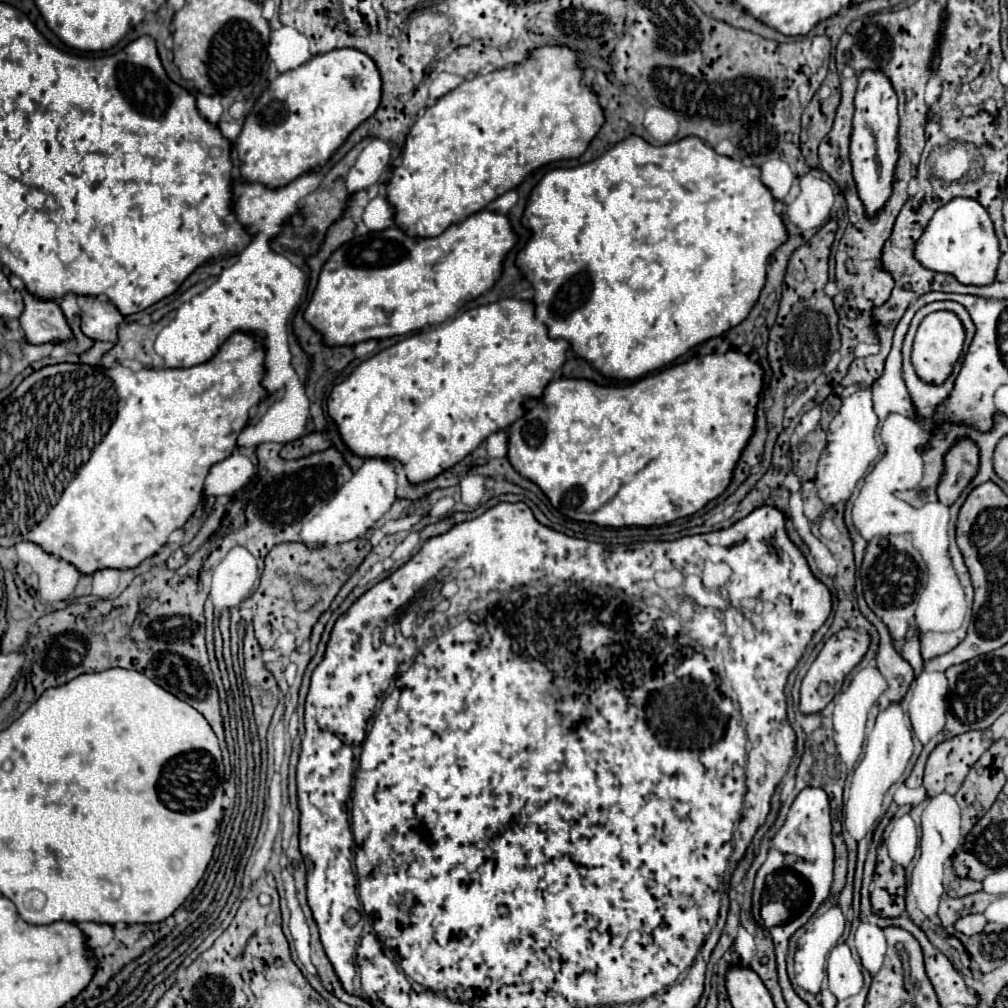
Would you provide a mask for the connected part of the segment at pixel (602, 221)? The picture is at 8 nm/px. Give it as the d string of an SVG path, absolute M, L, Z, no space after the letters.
M631 135L619 141L615 147L605 151L601 157L579 165L577 169L553 169L549 171L537 187L531 191L529 203L523 211L521 225L531 231L531 239L517 253L515 265L523 273L523 277L533 287L533 305L535 317L543 321L549 329L549 337L569 341L571 349L591 363L593 369L603 373L609 379L617 381L635 381L647 375L649 371L657 371L677 357L685 355L691 347L719 337L727 329L739 325L757 303L757 297L765 285L765 269L771 253L787 241L785 225L775 211L775 199L771 191L761 183L757 167L747 167L739 159L731 159L715 153L709 145L705 145L699 137L685 137L673 141L669 145L653 147L637 135Z

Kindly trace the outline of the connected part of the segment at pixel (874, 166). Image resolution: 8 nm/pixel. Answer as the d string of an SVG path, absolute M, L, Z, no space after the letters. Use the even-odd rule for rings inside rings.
M867 69L859 75L859 87L855 95L855 117L853 117L853 135L851 135L851 163L853 163L853 175L857 181L859 197L865 203L865 211L869 217L877 215L879 209L885 207L891 183L893 183L893 171L895 163L899 159L899 139L897 139L897 95L895 89L881 73L881 69Z

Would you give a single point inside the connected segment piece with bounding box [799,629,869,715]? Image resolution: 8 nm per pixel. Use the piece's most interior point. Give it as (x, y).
(842, 651)

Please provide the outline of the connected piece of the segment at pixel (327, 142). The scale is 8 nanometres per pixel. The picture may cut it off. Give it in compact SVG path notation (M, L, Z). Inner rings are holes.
M333 49L321 55L313 55L301 67L285 71L273 79L255 101L249 117L243 123L243 131L235 141L235 149L241 161L241 177L249 183L269 185L269 189L277 189L277 185L289 185L289 181L309 173L309 169L325 165L329 157L345 143L351 131L377 111L379 101L381 77L369 55L357 49Z

